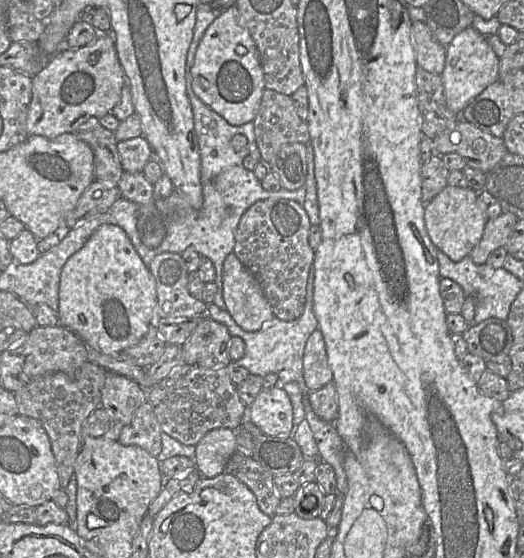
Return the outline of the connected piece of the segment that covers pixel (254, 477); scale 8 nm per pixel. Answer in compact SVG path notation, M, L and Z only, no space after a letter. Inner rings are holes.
M236 451L226 464L226 472L242 481L254 493L261 511L273 517L282 498L276 491L274 475L253 457Z

